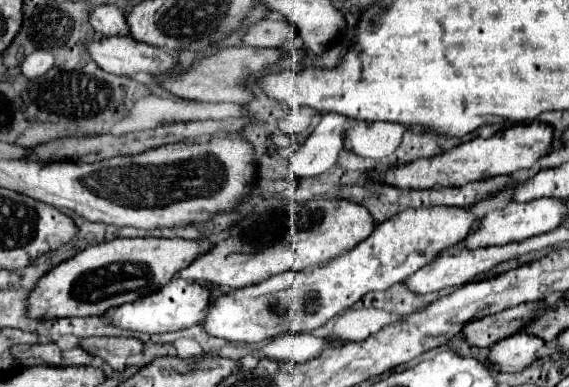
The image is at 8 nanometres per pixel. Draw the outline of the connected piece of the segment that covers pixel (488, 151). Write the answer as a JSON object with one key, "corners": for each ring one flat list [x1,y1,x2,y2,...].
{"corners":[[533,120,527,124,513,124,505,130,495,132,491,138,473,138,463,142,435,158,415,160,409,164,401,164,391,168,385,176,375,174,381,182,399,188,433,188,433,186,465,186,469,182,477,182,483,178,493,178,499,174,515,174,519,170,529,170,535,162,551,150,553,144,553,126]]}

